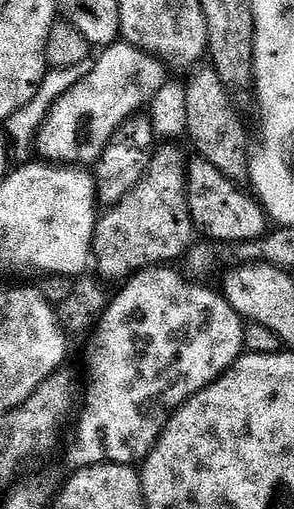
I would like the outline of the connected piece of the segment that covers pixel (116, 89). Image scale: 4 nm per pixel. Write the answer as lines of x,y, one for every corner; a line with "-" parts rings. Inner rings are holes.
127,42
109,44
97,54
87,75
52,104
37,133
35,151
46,162
94,164
103,149
104,137
114,133
123,120
134,114
135,101
143,106
148,104
166,83
166,64
-
93,138
97,141
91,141

